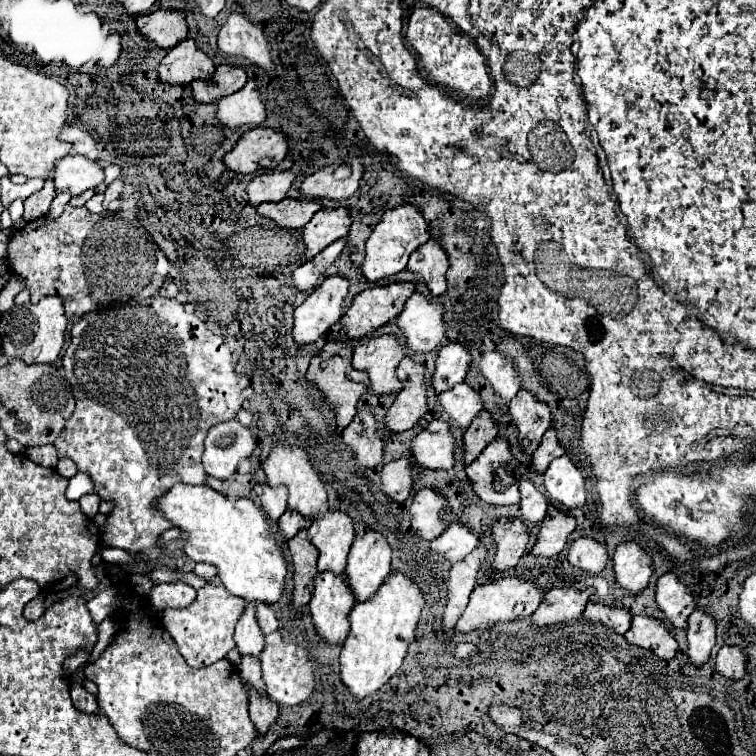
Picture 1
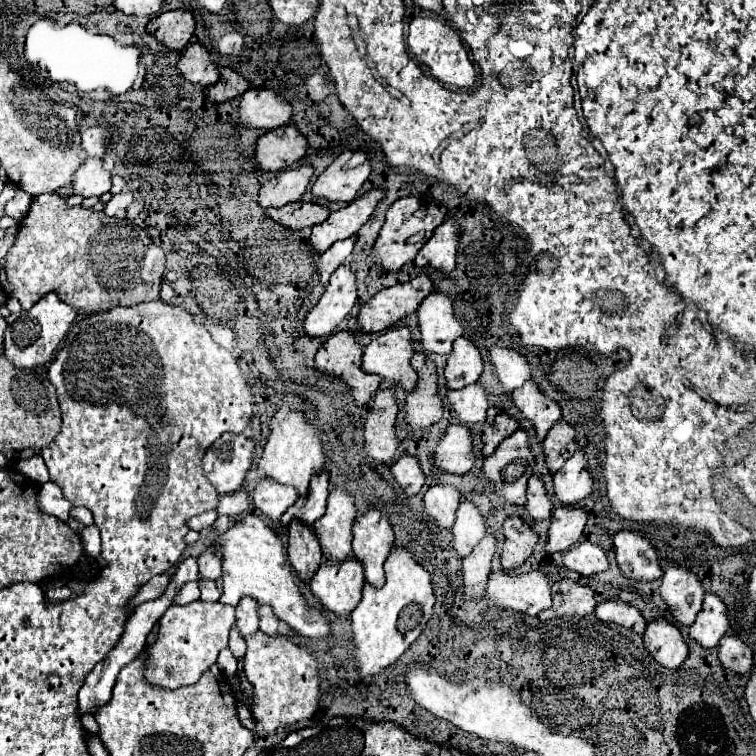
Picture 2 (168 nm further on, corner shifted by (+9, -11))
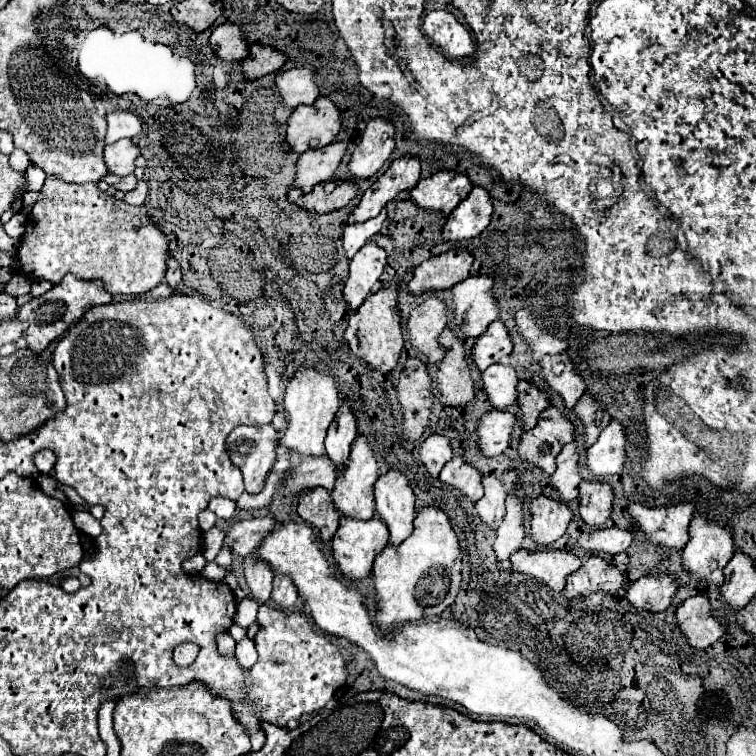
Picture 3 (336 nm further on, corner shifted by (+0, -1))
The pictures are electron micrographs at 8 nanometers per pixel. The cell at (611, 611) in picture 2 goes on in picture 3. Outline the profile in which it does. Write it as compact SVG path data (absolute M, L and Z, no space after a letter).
M641 577L625 591L625 599L635 607L651 613L665 611L673 601L677 585L671 577Z

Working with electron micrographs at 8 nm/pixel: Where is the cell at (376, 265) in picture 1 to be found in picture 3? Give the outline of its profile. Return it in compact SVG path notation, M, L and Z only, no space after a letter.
M439 171L427 179L421 179L411 191L411 203L425 213L441 213L447 217L459 201L463 201L473 189L471 181L455 171Z

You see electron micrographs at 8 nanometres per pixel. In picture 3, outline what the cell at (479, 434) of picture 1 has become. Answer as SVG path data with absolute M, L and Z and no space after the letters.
M521 381L517 385L517 407L521 409L523 431L529 431L529 429L535 427L539 413L549 407L549 399L535 385Z

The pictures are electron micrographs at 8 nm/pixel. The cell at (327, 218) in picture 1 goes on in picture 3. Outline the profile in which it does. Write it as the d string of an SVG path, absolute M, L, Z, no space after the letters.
M401 157L401 159L393 161L391 167L387 169L387 173L383 173L363 193L359 205L347 215L345 225L363 223L363 221L375 217L379 211L383 211L387 201L397 197L397 193L401 193L405 189L413 189L419 181L419 175L421 175L421 167L419 167L417 157Z

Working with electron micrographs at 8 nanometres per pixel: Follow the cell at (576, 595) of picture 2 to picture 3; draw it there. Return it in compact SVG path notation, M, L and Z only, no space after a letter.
M591 555L587 559L585 565L581 565L575 573L571 573L567 577L567 585L565 585L565 597L571 601L579 595L589 595L595 591L607 591L613 593L617 589L617 585L623 585L623 575L619 573L619 569L611 563L605 563L603 559Z

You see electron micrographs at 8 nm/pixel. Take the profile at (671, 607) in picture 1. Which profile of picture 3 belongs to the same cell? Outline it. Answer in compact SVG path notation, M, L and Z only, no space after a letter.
M695 517L689 525L689 543L683 547L683 569L699 583L721 587L723 569L733 557L733 539L723 523Z

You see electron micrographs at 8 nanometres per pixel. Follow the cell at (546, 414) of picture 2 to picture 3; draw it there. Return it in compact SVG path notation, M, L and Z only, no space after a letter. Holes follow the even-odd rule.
M561 353L555 357L543 357L539 361L539 365L541 365L541 377L543 377L545 385L563 399L563 405L567 409L571 409L579 401L579 397L583 395L583 389L585 389L581 377L577 375L577 371L571 365L571 359L565 353ZM557 363L563 363L563 371L555 375L553 369Z

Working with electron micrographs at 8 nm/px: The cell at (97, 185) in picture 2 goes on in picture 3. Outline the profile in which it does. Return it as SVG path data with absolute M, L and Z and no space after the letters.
M131 139L105 145L105 165L111 175L117 175L117 177L131 175L135 169L137 157L139 157L139 149Z

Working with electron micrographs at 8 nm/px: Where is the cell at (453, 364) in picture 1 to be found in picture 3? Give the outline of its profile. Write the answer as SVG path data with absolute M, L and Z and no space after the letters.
M493 321L483 335L477 337L471 349L471 361L479 371L485 371L493 363L501 363L511 353L511 337L501 321Z

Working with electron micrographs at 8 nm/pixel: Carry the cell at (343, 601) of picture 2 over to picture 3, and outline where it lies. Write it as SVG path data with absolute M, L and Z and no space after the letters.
M341 517L341 525L331 541L337 569L353 581L369 577L373 559L385 549L387 541L387 527L379 519L355 521Z

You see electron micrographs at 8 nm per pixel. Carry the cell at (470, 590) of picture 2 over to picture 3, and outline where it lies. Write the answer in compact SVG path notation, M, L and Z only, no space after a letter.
M507 497L507 513L503 523L497 527L497 535L493 541L493 551L499 563L499 569L509 569L509 555L519 551L523 541L523 509L521 501L515 497Z

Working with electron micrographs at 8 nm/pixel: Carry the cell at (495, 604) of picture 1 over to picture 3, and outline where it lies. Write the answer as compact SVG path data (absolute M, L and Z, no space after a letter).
M521 549L511 555L511 569L515 573L531 575L537 581L545 583L555 593L561 593L565 587L565 577L575 573L583 561L567 551L527 551Z

